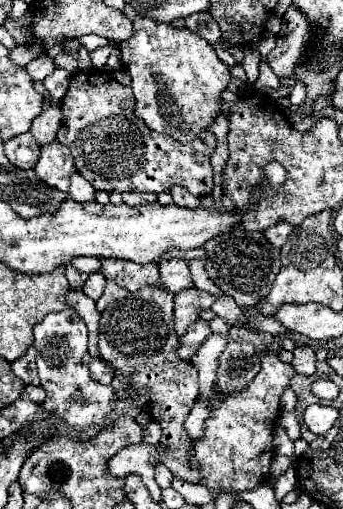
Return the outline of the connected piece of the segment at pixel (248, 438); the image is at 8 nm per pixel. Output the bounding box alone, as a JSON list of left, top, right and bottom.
[191,333,295,491]

